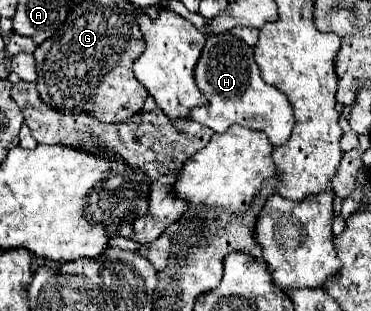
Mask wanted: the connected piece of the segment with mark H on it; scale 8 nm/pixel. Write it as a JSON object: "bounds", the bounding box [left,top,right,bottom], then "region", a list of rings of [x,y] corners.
{"bounds":[192,33,294,147],"region":[[[232,33],[212,35],[206,39],[200,61],[196,65],[196,83],[210,103],[208,107],[192,109],[194,121],[210,127],[216,133],[224,133],[230,125],[238,123],[252,131],[266,133],[274,147],[288,141],[294,127],[294,117],[286,95],[280,89],[264,83],[254,61],[252,47],[244,45],[244,41]]]}

